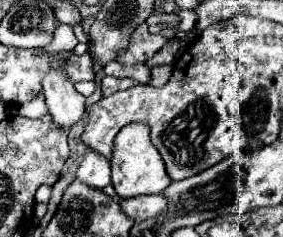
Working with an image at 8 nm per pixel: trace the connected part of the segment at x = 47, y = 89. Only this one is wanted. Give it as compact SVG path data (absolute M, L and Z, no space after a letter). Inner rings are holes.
M51 69L43 79L43 93L55 127L69 129L83 117L85 97L73 89L73 83L69 83L59 69Z

